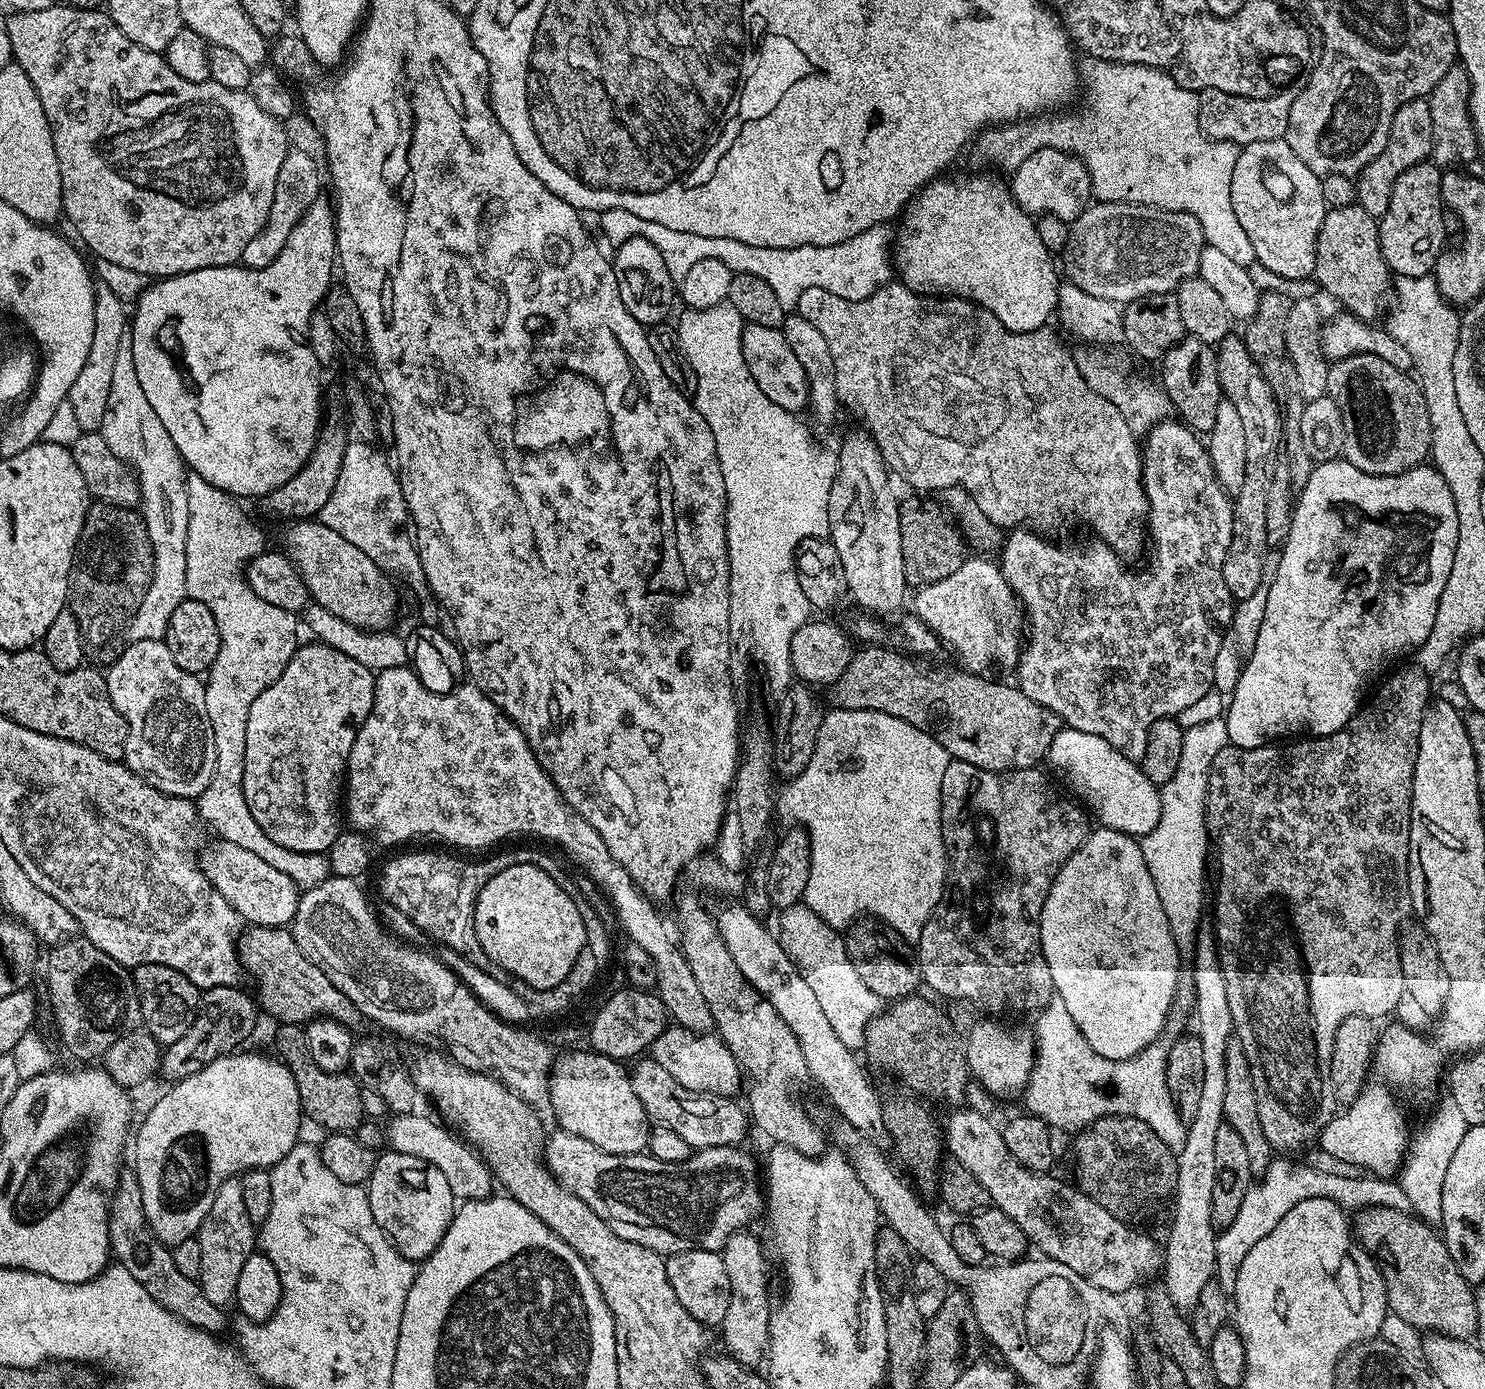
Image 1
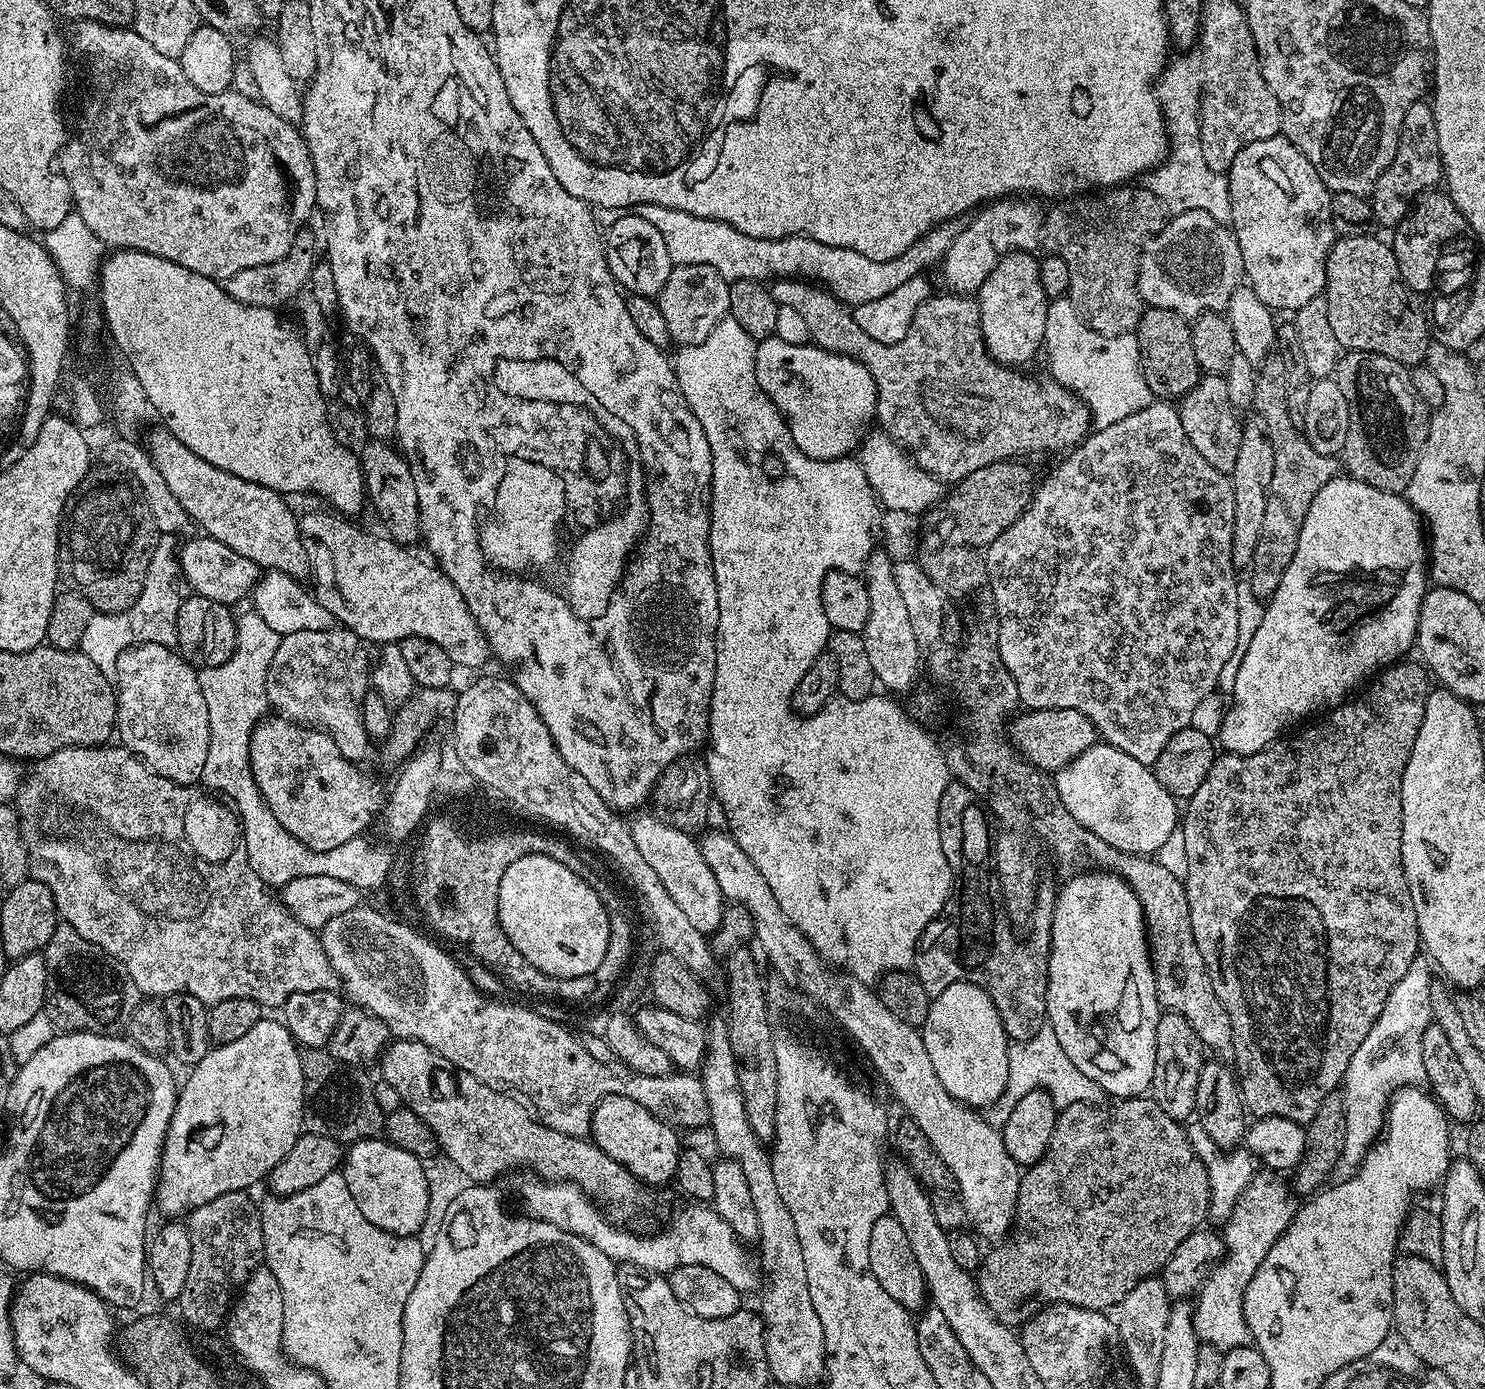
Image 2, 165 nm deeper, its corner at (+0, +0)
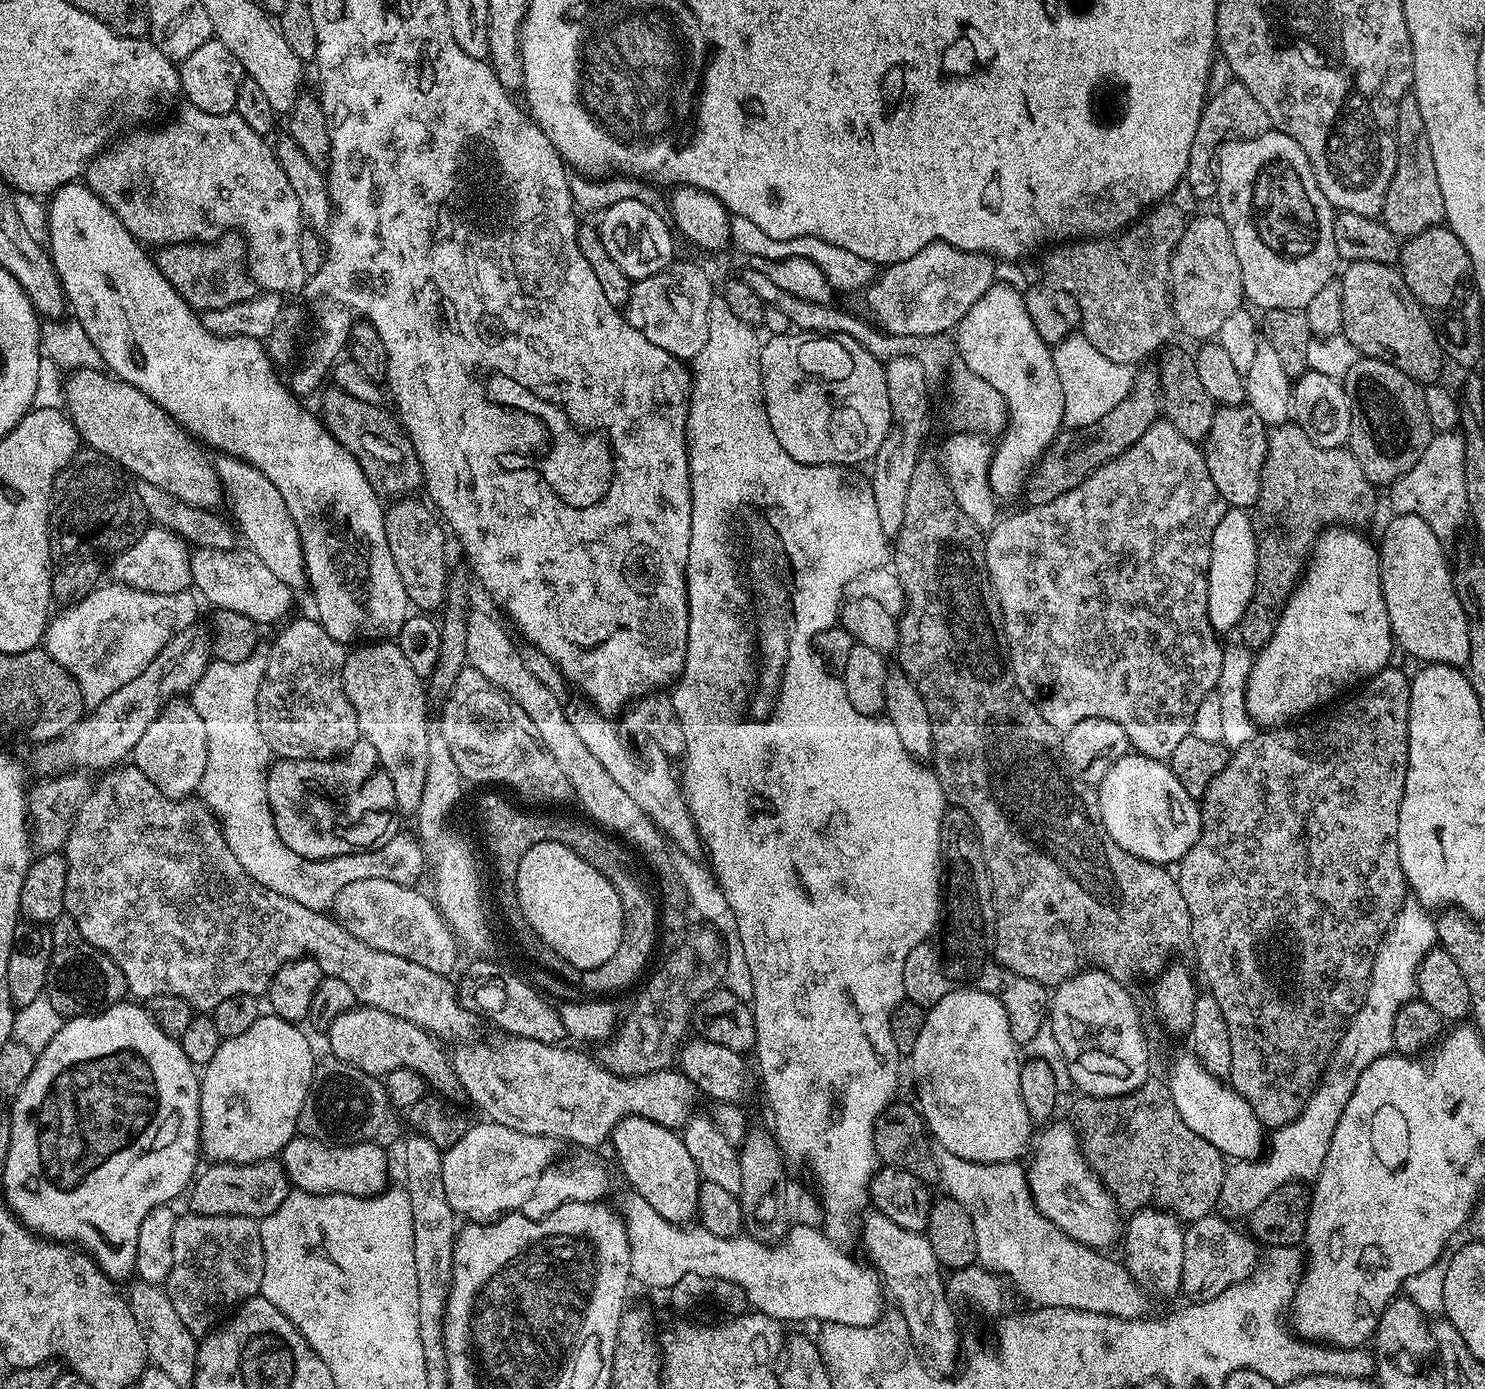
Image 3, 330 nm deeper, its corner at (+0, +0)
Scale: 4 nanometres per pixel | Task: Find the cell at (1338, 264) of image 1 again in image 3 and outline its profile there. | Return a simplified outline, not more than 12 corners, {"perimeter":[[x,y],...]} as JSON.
{"perimeter":[[1351,261],[1342,335],[1421,386],[1446,353],[1390,264]]}

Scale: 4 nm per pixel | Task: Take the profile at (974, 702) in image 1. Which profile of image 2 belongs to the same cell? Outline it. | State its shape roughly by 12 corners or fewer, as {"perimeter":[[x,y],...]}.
{"perimeter":[[1033,708],[1010,724],[1012,747],[1049,774],[1090,750],[1078,710]]}

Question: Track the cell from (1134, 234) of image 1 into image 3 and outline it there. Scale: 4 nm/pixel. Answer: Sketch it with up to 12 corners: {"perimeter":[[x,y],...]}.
{"perimeter":[[1218,214],[1189,219],[1172,253],[1172,313],[1196,342],[1245,303]]}

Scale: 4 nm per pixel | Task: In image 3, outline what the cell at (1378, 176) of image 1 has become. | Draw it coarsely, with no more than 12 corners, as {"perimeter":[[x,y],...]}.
{"perimeter":[[1416,97],[1396,111],[1382,219],[1397,238],[1445,223]]}

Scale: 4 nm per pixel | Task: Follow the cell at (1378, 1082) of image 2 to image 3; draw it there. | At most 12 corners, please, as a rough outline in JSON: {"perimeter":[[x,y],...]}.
{"perimeter":[[1405,899],[1370,961],[1362,1006],[1262,1162],[1236,1162],[1230,1211],[1315,1181],[1360,1072],[1393,1051],[1433,913]]}

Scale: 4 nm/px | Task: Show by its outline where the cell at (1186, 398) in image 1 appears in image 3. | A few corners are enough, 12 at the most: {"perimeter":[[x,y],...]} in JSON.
{"perimeter":[[1247,402],[1217,407],[1202,442],[1228,508],[1255,505],[1269,425]]}

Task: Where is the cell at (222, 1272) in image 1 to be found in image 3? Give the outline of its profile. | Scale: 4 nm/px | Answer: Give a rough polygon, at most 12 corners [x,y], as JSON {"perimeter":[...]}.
{"perimeter":[[176,1217],[166,1291],[203,1338],[260,1295],[260,1221]]}

